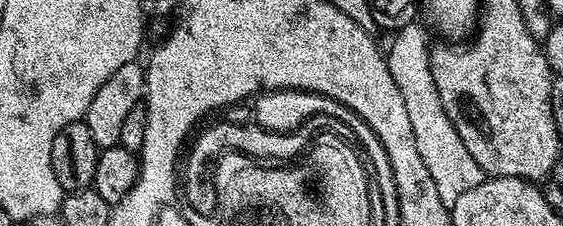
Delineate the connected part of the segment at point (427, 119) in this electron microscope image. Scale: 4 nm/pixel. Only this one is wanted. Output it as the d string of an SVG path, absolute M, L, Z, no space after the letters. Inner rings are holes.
M419 21L406 24L401 30L391 35L392 47L387 47L386 57L390 76L394 76L394 84L398 84L398 92L402 92L402 101L406 103L406 112L410 116L410 124L414 127L414 140L418 143L418 152L422 156L430 176L438 188L438 196L451 208L470 188L478 188L486 177L484 169L470 156L466 144L462 144L462 136L450 124L450 116L446 116L446 108L442 108L442 100L438 98L438 88L434 86L432 56L428 34L420 27Z

